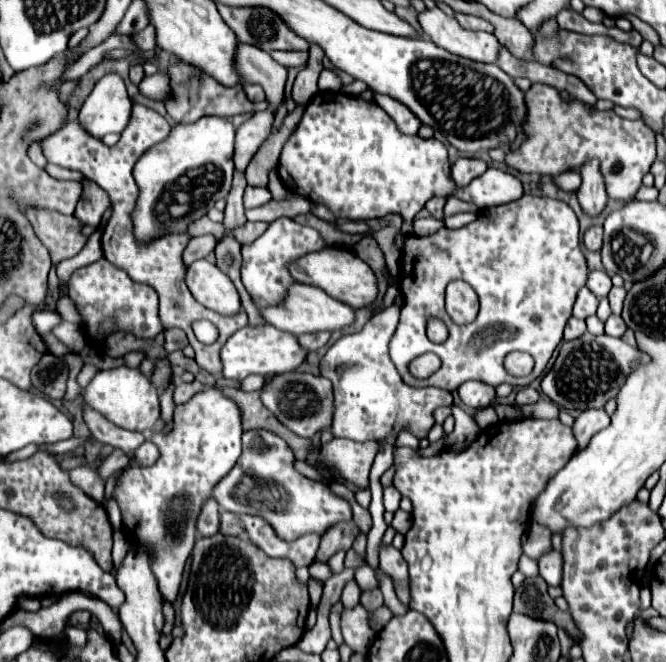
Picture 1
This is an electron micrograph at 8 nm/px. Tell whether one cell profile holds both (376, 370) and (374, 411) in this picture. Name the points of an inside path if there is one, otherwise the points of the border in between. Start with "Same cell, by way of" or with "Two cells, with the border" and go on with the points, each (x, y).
Same cell, by way of (370, 406)

